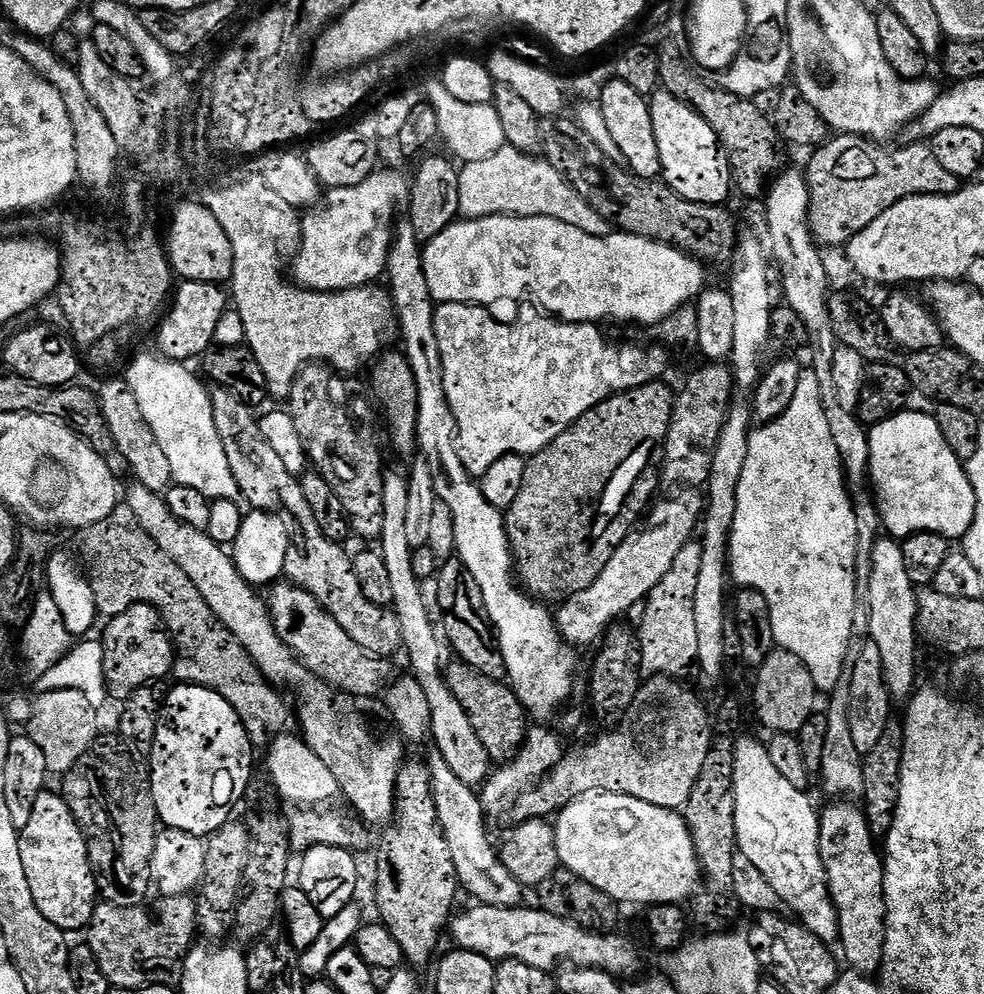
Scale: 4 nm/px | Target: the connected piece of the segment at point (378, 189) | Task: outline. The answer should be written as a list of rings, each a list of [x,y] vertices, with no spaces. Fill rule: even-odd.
[[[377,170],[358,186],[331,189],[323,197],[319,206],[313,207],[303,217],[300,229],[300,250],[290,264],[290,276],[301,288],[309,292],[341,292],[351,288],[363,288],[385,275],[388,267],[388,255],[392,249],[394,235],[392,215],[396,207],[407,201],[410,191],[409,181],[404,180],[400,172],[383,172]]]

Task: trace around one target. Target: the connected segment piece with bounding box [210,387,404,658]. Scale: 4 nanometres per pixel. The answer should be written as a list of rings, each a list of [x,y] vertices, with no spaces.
[[[213,387],[210,392],[212,398],[212,409],[214,410],[214,426],[218,430],[218,438],[222,438],[222,450],[226,450],[226,462],[230,462],[230,474],[234,474],[234,482],[238,482],[238,490],[244,495],[244,504],[249,509],[257,512],[272,512],[275,516],[286,518],[288,525],[288,549],[286,550],[286,566],[284,576],[293,584],[297,584],[302,590],[314,594],[318,602],[366,650],[375,656],[391,658],[397,651],[401,651],[404,643],[402,626],[399,618],[392,608],[379,608],[362,594],[362,586],[358,586],[358,578],[352,569],[352,556],[344,553],[341,545],[335,544],[322,530],[318,530],[318,522],[314,522],[314,513],[310,510],[310,505],[306,503],[306,498],[302,494],[300,481],[290,470],[286,470],[286,465],[282,463],[282,458],[278,458],[278,453],[266,443],[266,438],[262,438],[260,421],[257,413],[245,402],[240,400],[230,390]]]

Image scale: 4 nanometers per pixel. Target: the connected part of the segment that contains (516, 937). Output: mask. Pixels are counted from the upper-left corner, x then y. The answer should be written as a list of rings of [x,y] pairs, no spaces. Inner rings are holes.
[[[477,903],[469,912],[453,915],[450,920],[450,936],[457,949],[482,954],[486,959],[493,962],[503,962],[505,960],[516,960],[519,964],[525,964],[531,968],[543,968],[552,970],[555,964],[560,964],[565,960],[565,965],[578,968],[599,968],[602,972],[623,978],[632,978],[640,968],[640,952],[624,936],[620,934],[605,934],[603,932],[589,932],[587,928],[580,928],[574,922],[558,918],[549,912],[540,911],[539,907],[519,906],[514,908],[500,908],[498,905],[486,905]]]

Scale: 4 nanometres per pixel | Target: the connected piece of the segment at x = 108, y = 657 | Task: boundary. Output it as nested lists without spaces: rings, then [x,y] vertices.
[[[135,604],[122,610],[122,614],[111,617],[105,624],[108,625],[104,628],[104,636],[102,635],[102,670],[105,690],[112,700],[114,698],[117,702],[123,702],[130,694],[134,694],[140,688],[155,685],[155,680],[160,680],[168,671],[168,675],[173,671],[178,652],[164,619],[154,606]]]

